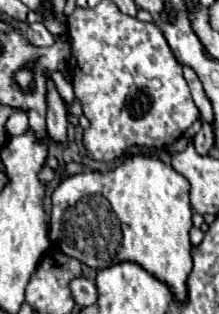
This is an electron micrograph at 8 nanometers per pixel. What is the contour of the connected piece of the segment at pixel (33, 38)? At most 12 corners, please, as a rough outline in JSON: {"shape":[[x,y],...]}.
{"shape":[[42,23],[28,25],[26,37],[36,47],[56,41]]}

